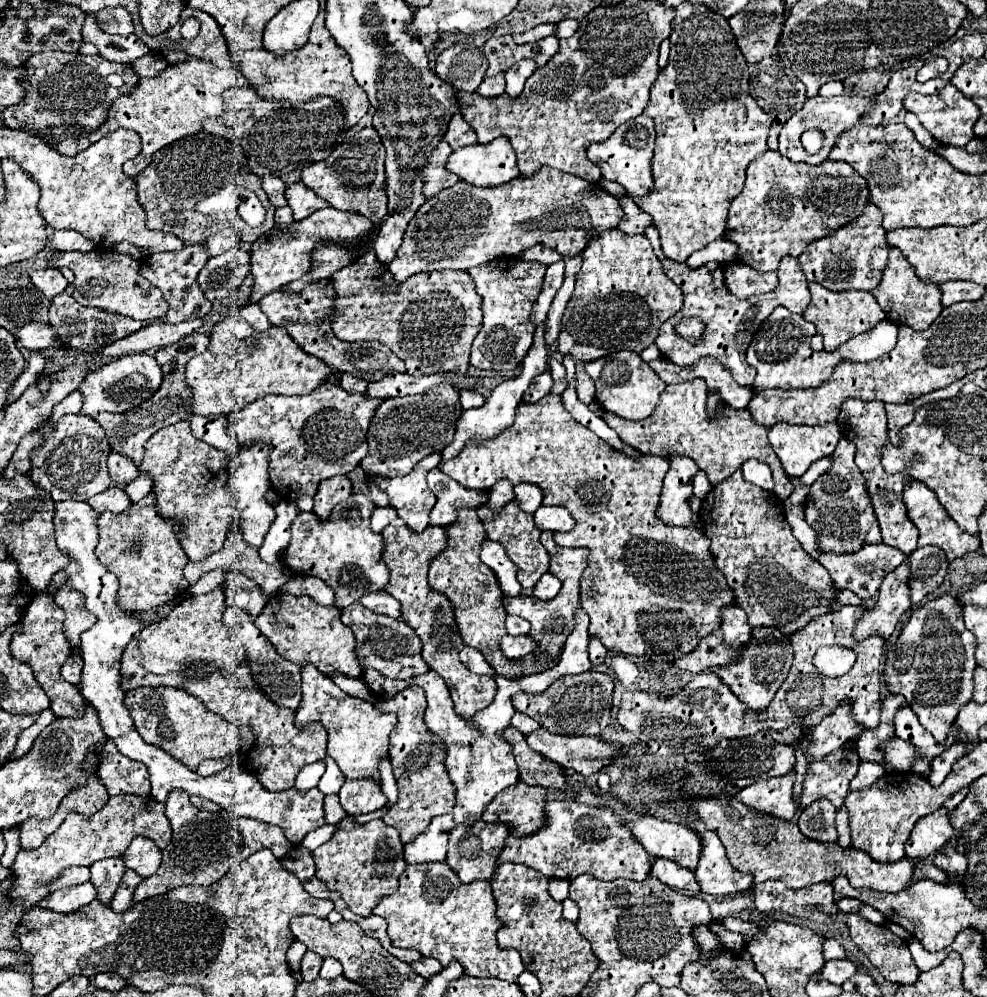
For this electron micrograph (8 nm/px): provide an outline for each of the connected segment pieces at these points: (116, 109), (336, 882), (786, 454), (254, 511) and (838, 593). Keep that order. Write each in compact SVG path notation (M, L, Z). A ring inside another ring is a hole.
M188 59L186 63L168 65L164 71L160 71L160 75L142 77L130 93L120 95L114 101L114 105L108 109L108 119L94 133L80 135L76 139L54 141L54 149L66 155L76 155L120 127L132 129L142 139L142 151L134 159L124 163L124 173L128 177L136 177L152 161L152 155L158 149L162 149L164 145L170 145L172 141L180 137L188 137L202 131L204 119L222 117L228 109L224 101L224 93L232 87L242 87L244 85L242 81L246 81L242 73L238 73L238 79L236 79L234 69L220 69L214 63L202 61L202 59Z
M346 815L336 825L336 831L330 841L326 841L314 851L314 861L316 877L326 881L330 889L340 891L348 909L360 917L368 917L384 895L396 891L398 877L406 867L404 845L400 843L398 829L386 825L382 819L374 819L360 825L352 815Z
M776 423L774 427L770 427L770 433L768 433L770 445L776 451L778 459L782 461L786 475L790 475L790 477L800 477L814 461L832 455L832 451L834 451L836 443L840 441L840 437L842 437L842 433L840 433L838 423L828 423L828 425L822 425L822 427Z
M256 443L256 447L250 449L242 449L240 451L240 467L236 471L230 473L228 479L228 487L234 493L234 503L240 515L240 527L242 527L242 534L248 545L252 547L260 547L262 539L274 519L274 507L268 503L266 493L268 493L268 449L260 443ZM248 531L252 531L252 535L248 535Z
M834 589L834 601L838 605L862 605L862 599L850 589Z

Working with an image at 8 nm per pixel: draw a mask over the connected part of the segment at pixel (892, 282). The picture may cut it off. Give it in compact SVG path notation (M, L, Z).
M890 247L888 263L882 271L882 281L878 287L872 289L872 295L876 297L880 307L886 311L886 315L892 323L910 325L912 329L920 331L920 329L926 329L942 313L944 305L940 299L938 285L932 281L922 281L916 275L916 271L912 271L912 269L914 267L904 259L904 255L900 251L896 247Z

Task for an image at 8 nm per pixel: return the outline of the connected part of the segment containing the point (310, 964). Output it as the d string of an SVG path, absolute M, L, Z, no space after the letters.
M306 951L304 959L302 959L302 979L304 981L314 981L320 973L320 967L322 967L322 957L318 953L312 953L312 951Z

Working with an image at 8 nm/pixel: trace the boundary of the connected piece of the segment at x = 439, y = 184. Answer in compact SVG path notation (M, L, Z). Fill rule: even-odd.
M440 141L438 147L428 157L428 163L422 171L426 199L434 197L438 191L442 191L446 187L452 187L458 181L458 177L446 169L446 161L450 155L452 155L452 147L448 147L446 141Z

